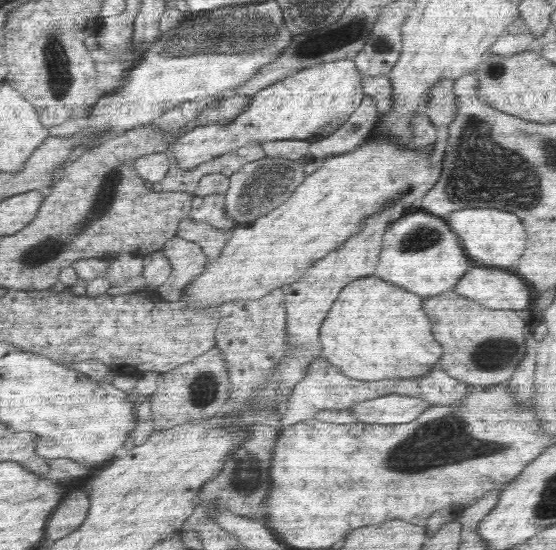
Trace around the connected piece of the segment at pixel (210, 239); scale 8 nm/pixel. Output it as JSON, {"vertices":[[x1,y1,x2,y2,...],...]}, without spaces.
{"vertices":[[190,216,183,218,177,227,176,235,186,241,199,244,210,261,220,256,222,248,229,240,229,234,213,228,206,222,196,221]]}

